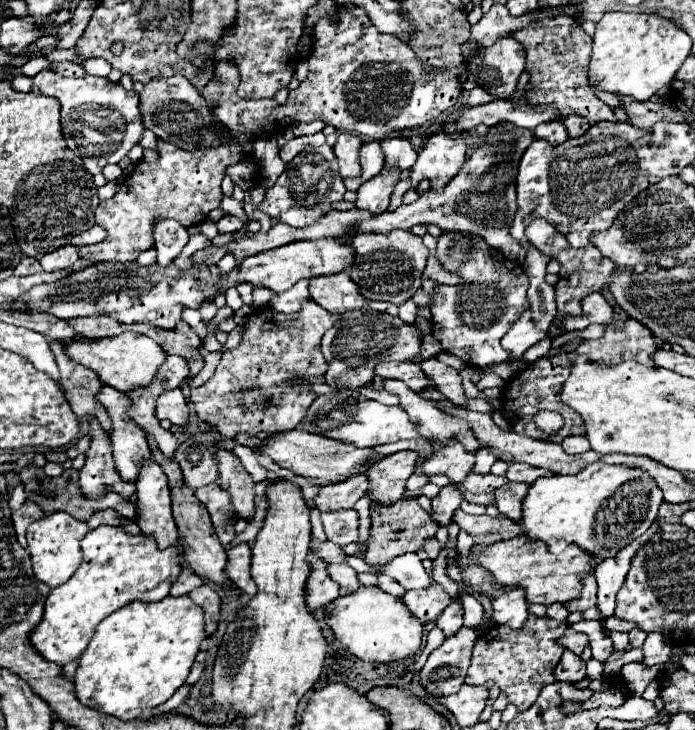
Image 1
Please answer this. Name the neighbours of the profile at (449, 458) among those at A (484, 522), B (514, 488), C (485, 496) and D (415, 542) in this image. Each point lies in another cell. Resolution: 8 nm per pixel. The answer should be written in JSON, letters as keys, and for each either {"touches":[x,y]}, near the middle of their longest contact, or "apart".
{"A":"apart","B":"apart","C":{"touches":[466,477]},"D":"apart"}

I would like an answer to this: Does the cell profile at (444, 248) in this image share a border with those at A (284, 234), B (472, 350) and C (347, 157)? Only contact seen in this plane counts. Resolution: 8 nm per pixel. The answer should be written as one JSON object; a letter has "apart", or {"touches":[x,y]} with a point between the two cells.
{"A":{"touches":[459,230]},"B":{"touches":[469,254]},"C":"apart"}

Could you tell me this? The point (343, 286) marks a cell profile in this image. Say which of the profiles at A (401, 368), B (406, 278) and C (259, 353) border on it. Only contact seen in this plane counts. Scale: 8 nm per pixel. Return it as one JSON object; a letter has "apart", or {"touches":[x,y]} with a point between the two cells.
{"A":"apart","B":{"touches":[357,286]},"C":{"touches":[323,307]}}

